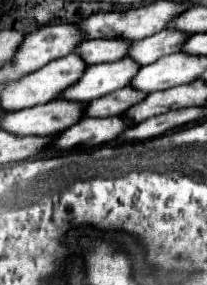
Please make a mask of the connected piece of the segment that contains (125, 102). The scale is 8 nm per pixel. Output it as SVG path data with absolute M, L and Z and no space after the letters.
M124 87L114 93L108 93L100 99L94 99L86 107L86 117L110 117L110 115L122 115L122 111L128 111L132 105L140 103L148 95L134 89L134 87Z

